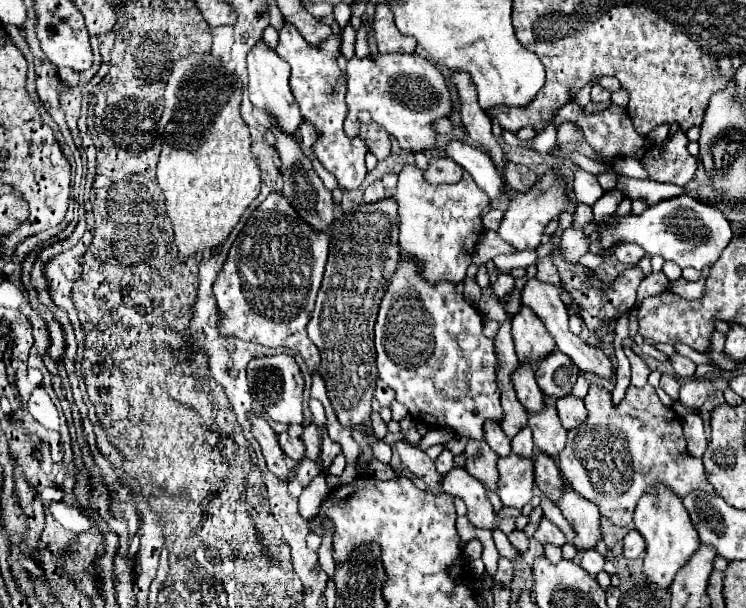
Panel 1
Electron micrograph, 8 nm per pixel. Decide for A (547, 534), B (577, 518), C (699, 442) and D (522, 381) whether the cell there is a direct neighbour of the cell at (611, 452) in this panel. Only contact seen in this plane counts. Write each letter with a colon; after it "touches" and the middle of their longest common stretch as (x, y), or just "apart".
A: apart
B: touches (586, 499)
C: touches (686, 441)
D: apart

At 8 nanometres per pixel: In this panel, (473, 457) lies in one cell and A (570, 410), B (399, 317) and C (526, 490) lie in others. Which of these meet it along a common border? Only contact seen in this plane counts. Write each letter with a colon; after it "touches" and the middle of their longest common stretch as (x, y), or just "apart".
A: apart
B: touches (476, 439)
C: touches (498, 474)

